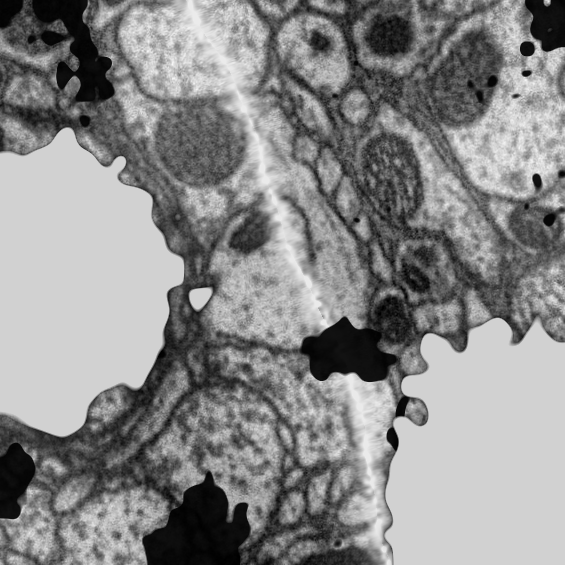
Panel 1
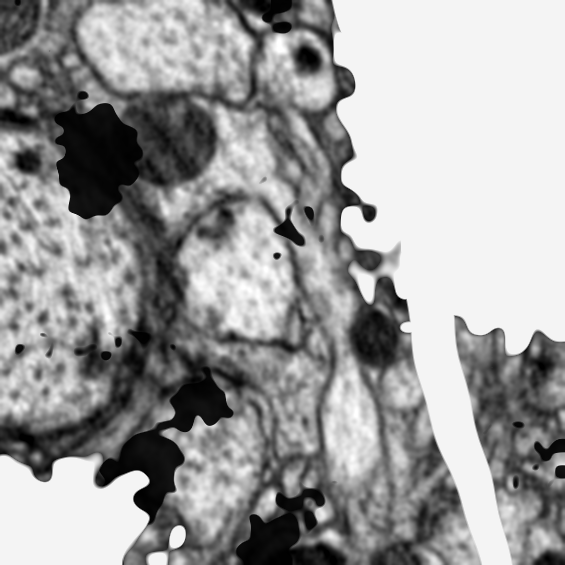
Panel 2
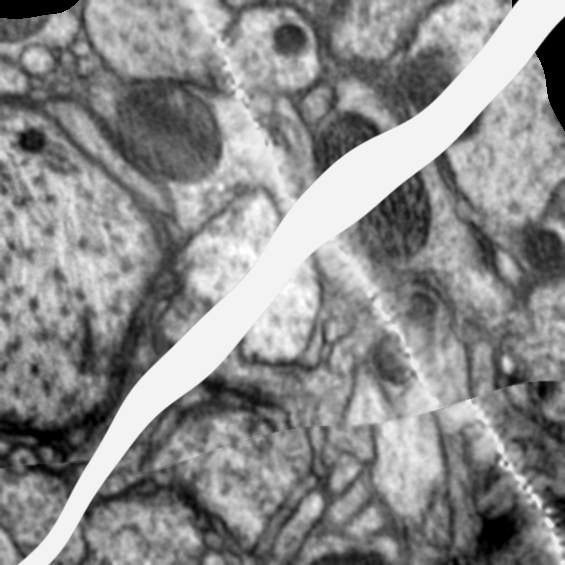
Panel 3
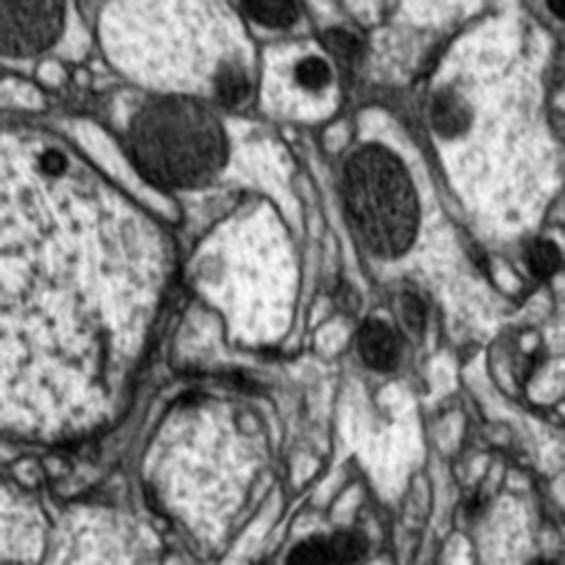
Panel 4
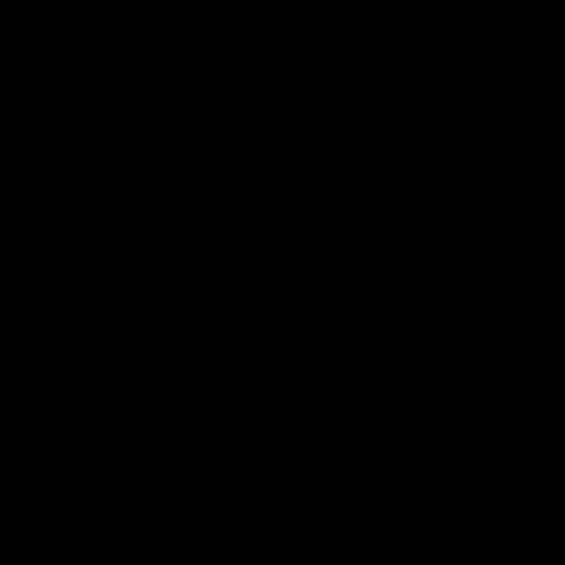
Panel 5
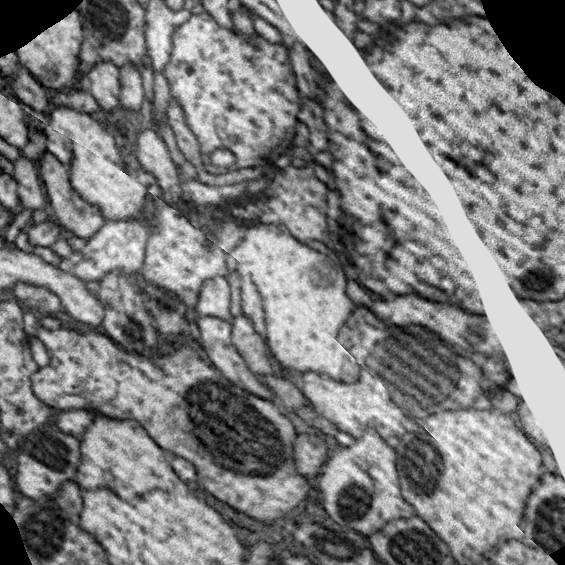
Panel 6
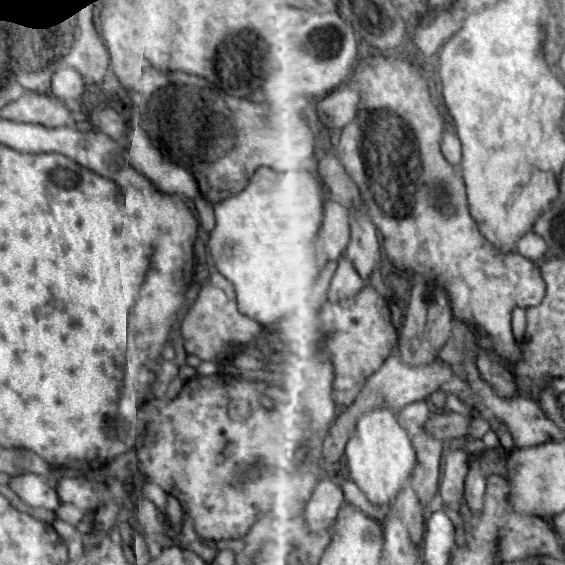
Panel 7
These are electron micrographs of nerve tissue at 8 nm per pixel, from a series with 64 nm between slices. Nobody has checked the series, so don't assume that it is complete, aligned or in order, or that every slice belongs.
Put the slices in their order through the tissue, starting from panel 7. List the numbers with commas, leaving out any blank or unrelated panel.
7, 6, 4, 3, 2, 1

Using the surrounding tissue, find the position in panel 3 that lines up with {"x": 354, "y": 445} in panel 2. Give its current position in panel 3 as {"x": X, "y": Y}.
{"x": 410, "y": 455}

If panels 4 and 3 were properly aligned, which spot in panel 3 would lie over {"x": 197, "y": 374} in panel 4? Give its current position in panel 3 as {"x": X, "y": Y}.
{"x": 213, "y": 387}

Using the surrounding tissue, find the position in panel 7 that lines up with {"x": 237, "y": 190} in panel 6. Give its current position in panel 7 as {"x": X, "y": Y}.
{"x": 265, "y": 365}

